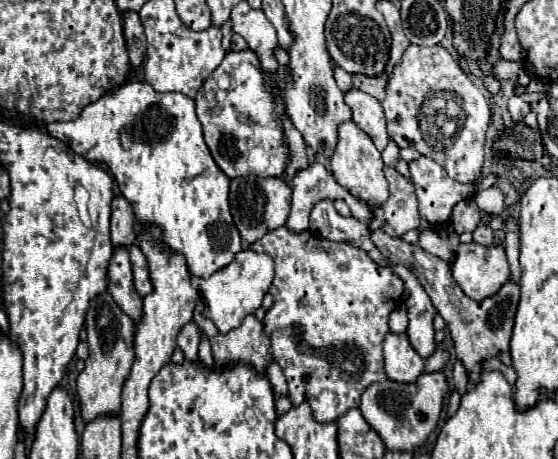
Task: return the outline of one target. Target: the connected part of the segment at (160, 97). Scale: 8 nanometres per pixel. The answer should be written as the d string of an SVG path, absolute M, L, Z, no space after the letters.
M135 81L105 93L99 101L81 109L73 121L45 123L41 119L23 121L25 129L41 127L47 135L63 141L73 153L87 161L105 161L135 213L135 225L141 231L159 227L161 243L187 259L189 273L193 277L209 277L215 271L233 263L235 255L243 251L241 235L233 223L229 211L229 177L215 165L205 141L201 123L195 115L195 101L181 93L157 93L149 83Z

